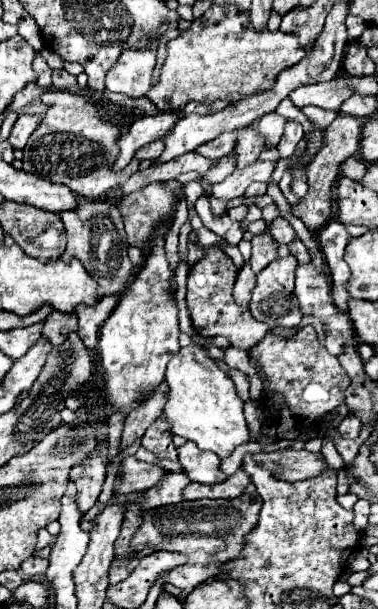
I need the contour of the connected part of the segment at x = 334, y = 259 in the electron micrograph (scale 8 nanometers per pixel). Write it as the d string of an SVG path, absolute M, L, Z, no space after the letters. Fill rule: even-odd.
M330 220L320 230L320 250L326 258L332 276L332 300L342 312L348 310L348 300L350 300L350 292L346 290L350 270L348 264L344 262L344 248L350 242L350 238L352 236L348 234L346 226L340 224L338 220Z

